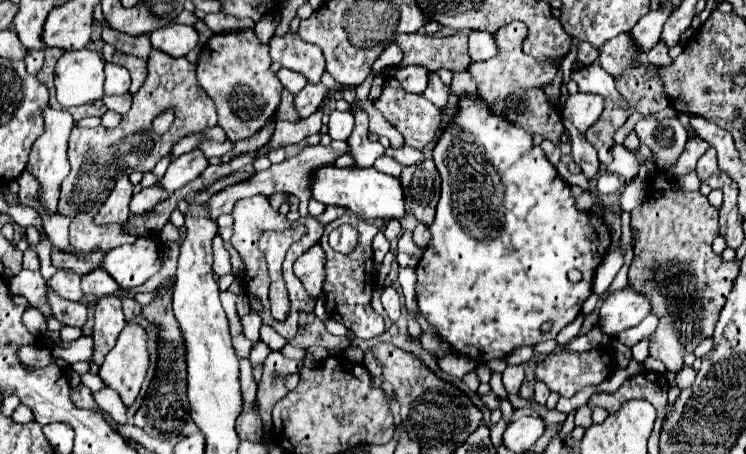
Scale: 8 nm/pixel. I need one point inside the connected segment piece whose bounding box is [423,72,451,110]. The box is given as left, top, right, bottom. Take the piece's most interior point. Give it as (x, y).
(437, 92)

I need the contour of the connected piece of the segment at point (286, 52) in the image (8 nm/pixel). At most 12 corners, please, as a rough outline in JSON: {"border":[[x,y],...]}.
{"border":[[299,34],[271,38],[271,58],[309,84],[325,72],[321,48]]}

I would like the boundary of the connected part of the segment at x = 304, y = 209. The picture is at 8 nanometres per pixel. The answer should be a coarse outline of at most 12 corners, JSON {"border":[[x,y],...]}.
{"border":[[346,141],[305,146],[297,156],[255,172],[217,192],[207,204],[211,220],[239,198],[291,192],[308,215],[315,168],[347,153]]}

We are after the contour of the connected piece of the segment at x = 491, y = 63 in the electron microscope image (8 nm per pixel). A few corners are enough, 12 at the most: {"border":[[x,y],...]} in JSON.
{"border":[[521,22],[493,32],[497,56],[469,74],[491,112],[559,144],[543,88],[557,64],[521,48]]}

